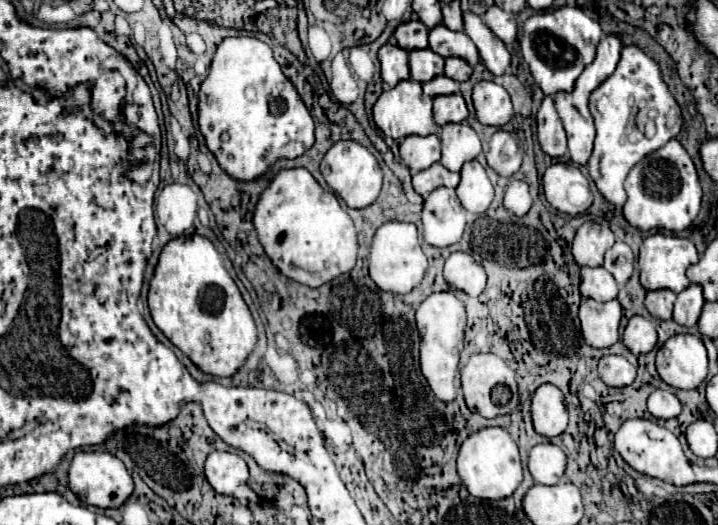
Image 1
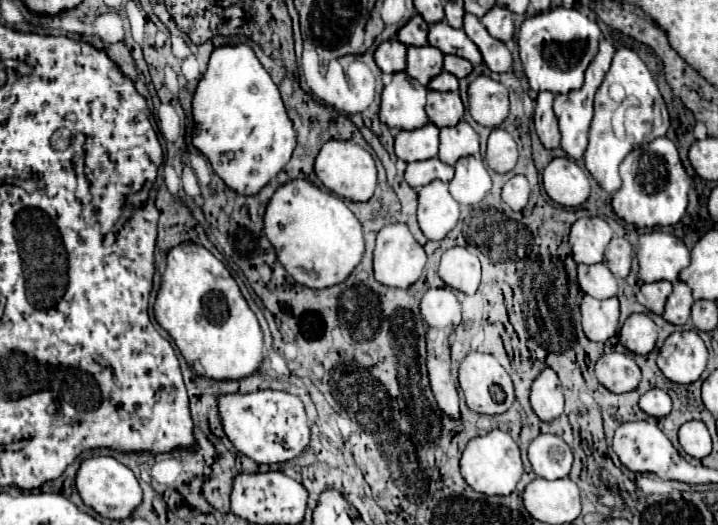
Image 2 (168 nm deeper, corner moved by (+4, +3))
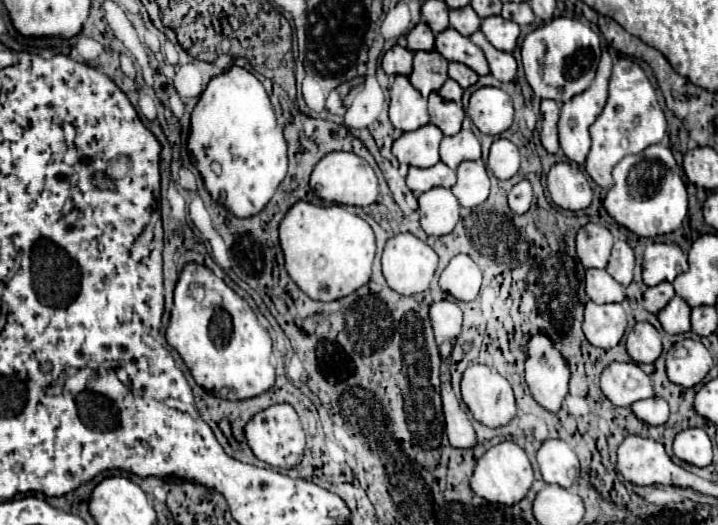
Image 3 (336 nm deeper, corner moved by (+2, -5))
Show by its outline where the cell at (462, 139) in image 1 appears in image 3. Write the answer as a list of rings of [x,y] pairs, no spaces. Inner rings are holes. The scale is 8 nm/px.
[[[461,129],[453,137],[443,137],[439,151],[441,151],[441,161],[449,169],[457,169],[459,163],[467,159],[471,161],[481,159],[481,145],[473,135],[473,131],[467,131],[467,129]]]

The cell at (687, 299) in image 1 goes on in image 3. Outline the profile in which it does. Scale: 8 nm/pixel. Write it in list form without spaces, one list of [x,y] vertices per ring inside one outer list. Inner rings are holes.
[[[675,295],[667,303],[667,309],[663,309],[663,313],[657,313],[657,319],[669,335],[679,335],[679,333],[687,333],[691,329],[689,313],[691,313],[691,309],[689,309],[687,301],[683,301],[683,297]]]

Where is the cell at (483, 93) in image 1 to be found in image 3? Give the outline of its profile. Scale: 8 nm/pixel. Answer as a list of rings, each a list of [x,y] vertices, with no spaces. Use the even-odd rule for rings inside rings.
[[[481,87],[471,95],[466,114],[481,133],[495,137],[511,127],[513,103],[503,89]]]

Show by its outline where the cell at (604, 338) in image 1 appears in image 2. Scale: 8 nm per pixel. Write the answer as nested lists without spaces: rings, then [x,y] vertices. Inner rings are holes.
[[[585,295],[581,301],[581,325],[583,325],[585,335],[591,341],[607,341],[609,337],[613,337],[617,333],[617,327],[619,327],[619,301],[617,301],[617,297],[599,301],[599,299]]]

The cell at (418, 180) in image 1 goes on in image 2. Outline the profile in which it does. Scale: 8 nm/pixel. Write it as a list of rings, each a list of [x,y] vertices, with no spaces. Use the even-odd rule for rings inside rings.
[[[437,157],[429,159],[429,161],[417,161],[417,163],[409,163],[405,169],[405,181],[413,187],[413,189],[421,189],[423,185],[441,179],[441,181],[451,181],[453,179],[453,167],[441,163]]]

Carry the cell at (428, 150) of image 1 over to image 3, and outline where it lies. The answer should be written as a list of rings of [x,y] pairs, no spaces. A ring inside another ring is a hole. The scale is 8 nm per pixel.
[[[423,125],[415,131],[403,133],[393,143],[393,155],[399,163],[413,167],[433,167],[439,163],[439,141],[443,133],[435,125]]]

